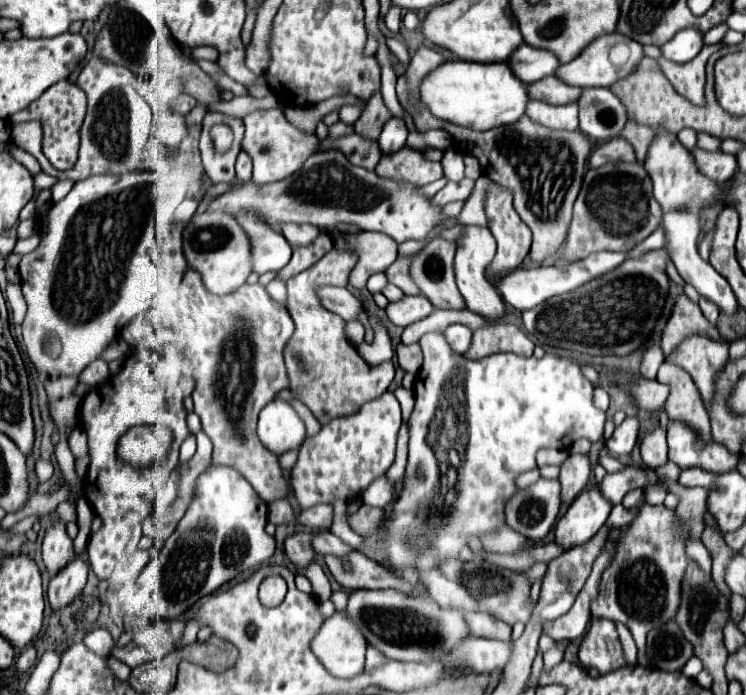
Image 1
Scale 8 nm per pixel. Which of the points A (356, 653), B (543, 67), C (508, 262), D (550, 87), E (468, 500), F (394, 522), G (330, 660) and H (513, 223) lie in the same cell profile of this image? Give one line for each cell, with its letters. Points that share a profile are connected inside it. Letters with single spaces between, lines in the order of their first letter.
A G
B
C H
D
E F

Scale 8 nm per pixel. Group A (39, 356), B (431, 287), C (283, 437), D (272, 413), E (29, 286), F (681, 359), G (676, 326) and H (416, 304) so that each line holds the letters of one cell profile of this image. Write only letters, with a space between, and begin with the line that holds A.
A E
B
C D
F
G
H

